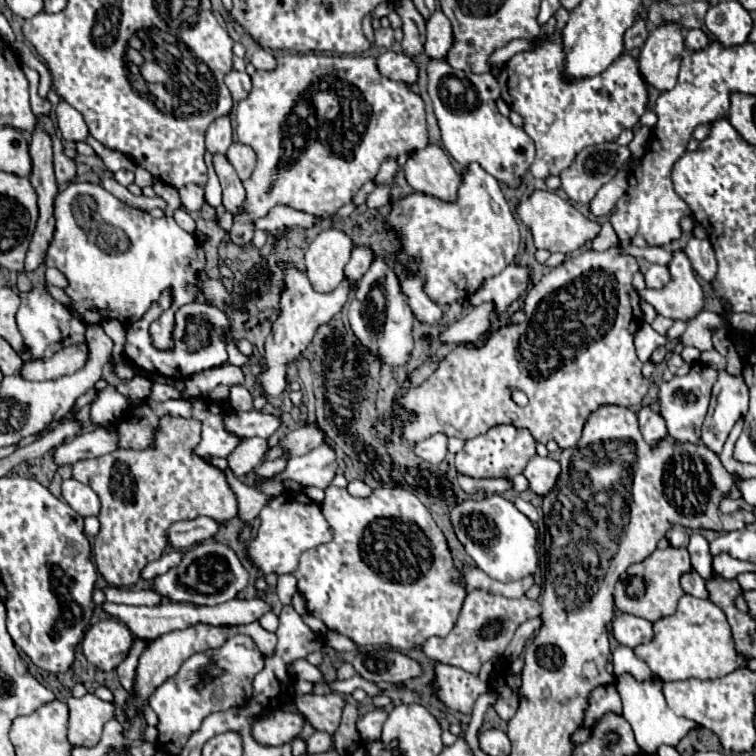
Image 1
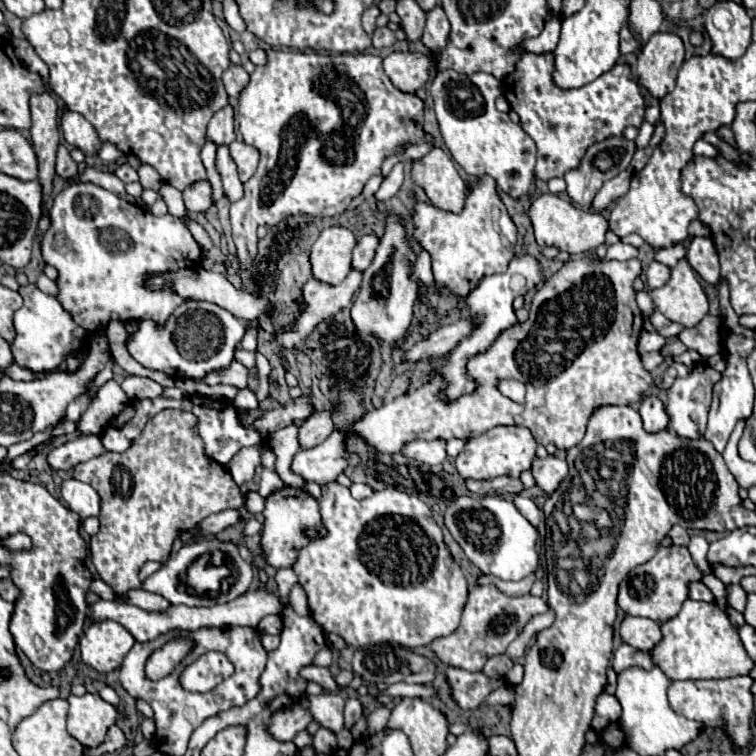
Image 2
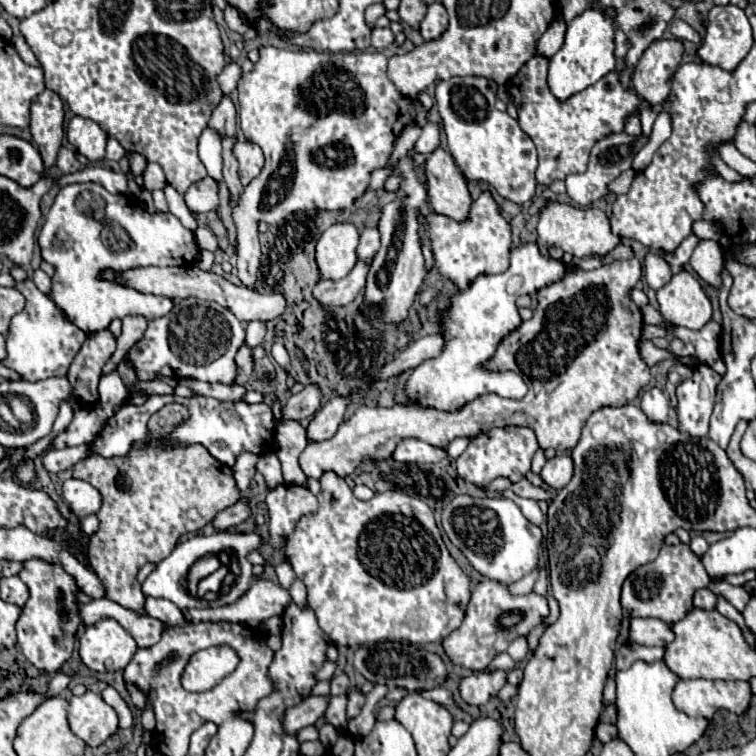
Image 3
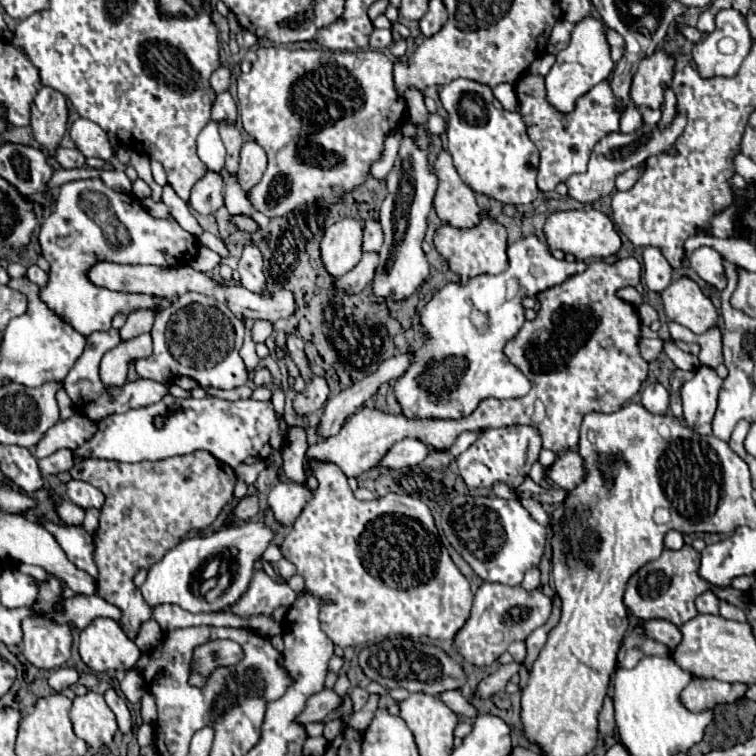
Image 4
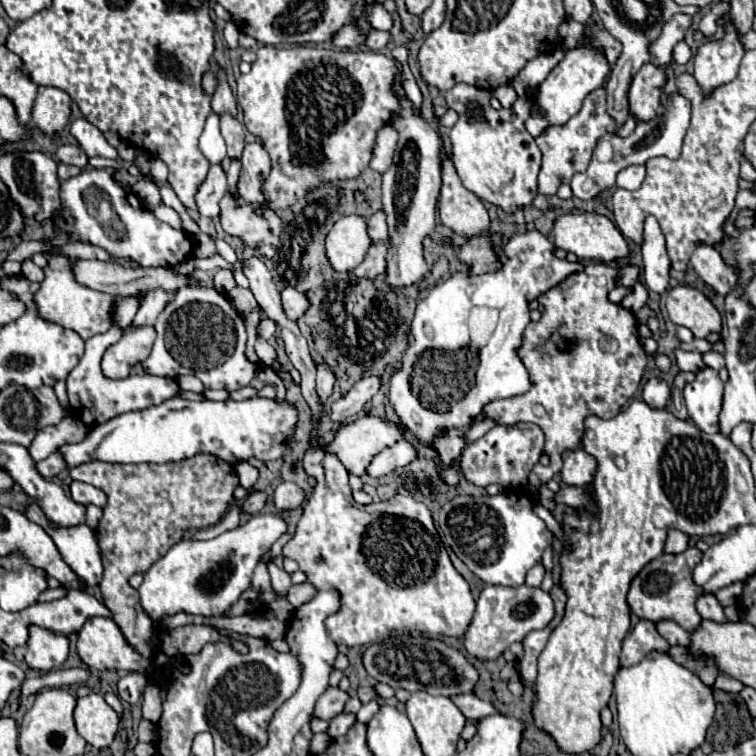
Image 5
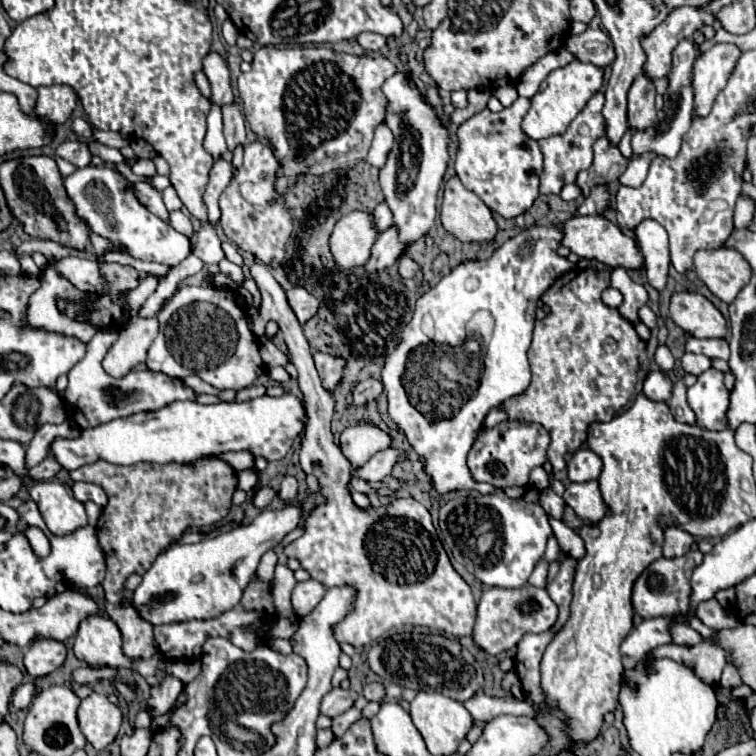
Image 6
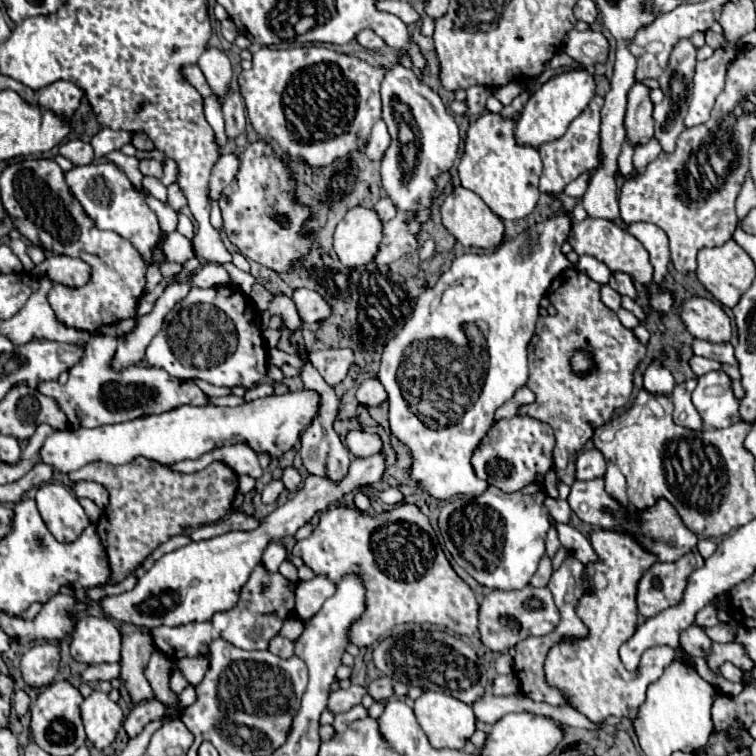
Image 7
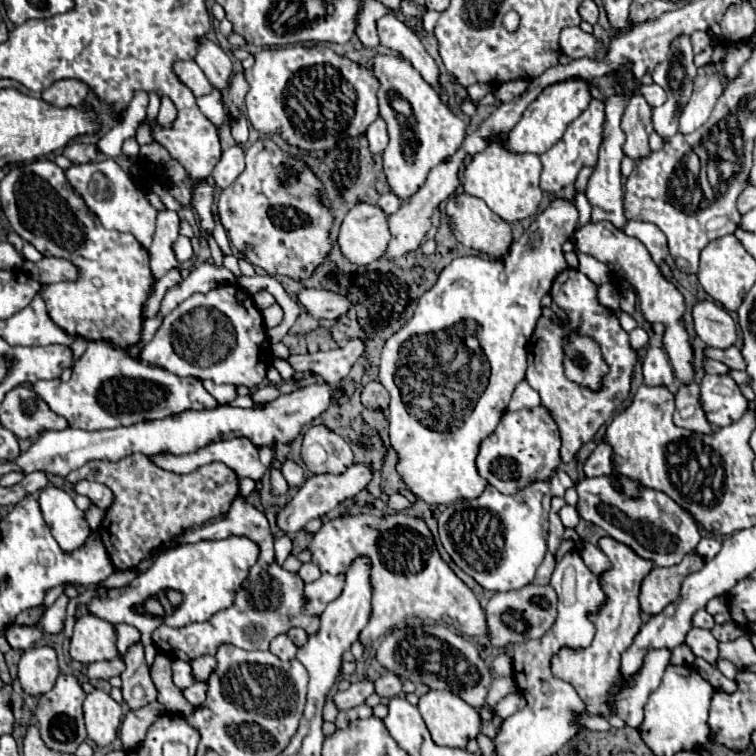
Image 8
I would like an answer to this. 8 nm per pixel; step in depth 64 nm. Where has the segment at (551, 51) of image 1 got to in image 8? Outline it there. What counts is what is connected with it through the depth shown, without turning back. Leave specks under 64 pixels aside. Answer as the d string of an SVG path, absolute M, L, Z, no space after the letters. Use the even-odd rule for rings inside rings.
M590 100L588 108L566 128L564 136L540 156L542 160L542 178L540 188L546 192L560 192L564 186L572 184L580 172L582 166L594 166L598 160L600 144L604 142L604 102L602 100Z

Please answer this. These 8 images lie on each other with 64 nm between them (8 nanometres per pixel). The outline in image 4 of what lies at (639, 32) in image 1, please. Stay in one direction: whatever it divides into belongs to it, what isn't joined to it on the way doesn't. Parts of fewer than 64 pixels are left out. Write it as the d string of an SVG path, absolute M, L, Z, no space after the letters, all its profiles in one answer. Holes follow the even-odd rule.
M606 30L606 40L608 40L608 44L610 44L610 56L612 56L612 60L614 62L618 62L620 58L622 58L622 54L624 54L624 42L622 42L622 36L620 34L616 34L614 30Z

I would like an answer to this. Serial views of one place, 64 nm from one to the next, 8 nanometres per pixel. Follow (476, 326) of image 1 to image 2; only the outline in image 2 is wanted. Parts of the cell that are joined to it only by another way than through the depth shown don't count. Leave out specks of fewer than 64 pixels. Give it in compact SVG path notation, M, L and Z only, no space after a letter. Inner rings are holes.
M458 320L458 322L450 324L450 326L440 326L434 334L430 334L428 338L416 342L404 354L402 362L422 362L422 360L444 356L462 338L466 338L466 334L470 334L470 330L472 330L472 326L470 326L468 320Z

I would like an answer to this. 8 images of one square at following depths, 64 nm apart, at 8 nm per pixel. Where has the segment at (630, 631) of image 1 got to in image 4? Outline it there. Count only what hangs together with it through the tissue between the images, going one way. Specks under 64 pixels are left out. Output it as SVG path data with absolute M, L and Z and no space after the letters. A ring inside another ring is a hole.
M646 620L644 628L646 628L646 634L650 634L652 640L658 640L658 642L666 644L668 648L676 648L682 642L682 632L672 622L666 622L666 620Z

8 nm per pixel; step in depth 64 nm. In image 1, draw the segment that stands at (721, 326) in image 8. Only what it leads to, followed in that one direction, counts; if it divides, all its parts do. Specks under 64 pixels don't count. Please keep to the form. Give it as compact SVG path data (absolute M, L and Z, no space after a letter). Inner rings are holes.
M676 252L670 268L670 282L662 290L644 290L640 296L650 302L660 316L690 322L704 310L704 294L684 252Z

